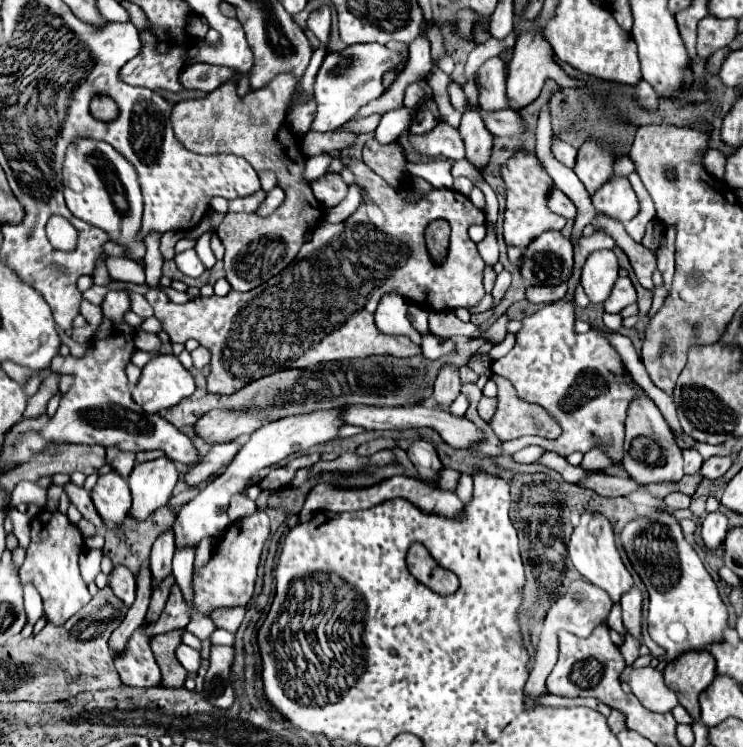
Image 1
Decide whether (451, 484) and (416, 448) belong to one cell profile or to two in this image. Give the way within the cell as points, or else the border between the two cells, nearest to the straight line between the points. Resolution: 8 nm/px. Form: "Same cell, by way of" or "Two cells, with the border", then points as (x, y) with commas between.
Two cells, with the border (435, 484), (437, 474), (438, 472), (440, 472), (440, 470), (442, 470), (442, 468), (444, 468), (444, 466)

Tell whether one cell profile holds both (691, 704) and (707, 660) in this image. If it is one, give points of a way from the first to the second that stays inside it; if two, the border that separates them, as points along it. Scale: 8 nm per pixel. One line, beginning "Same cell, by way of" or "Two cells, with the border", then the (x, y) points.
Same cell, by way of (685, 679), (700, 664)

